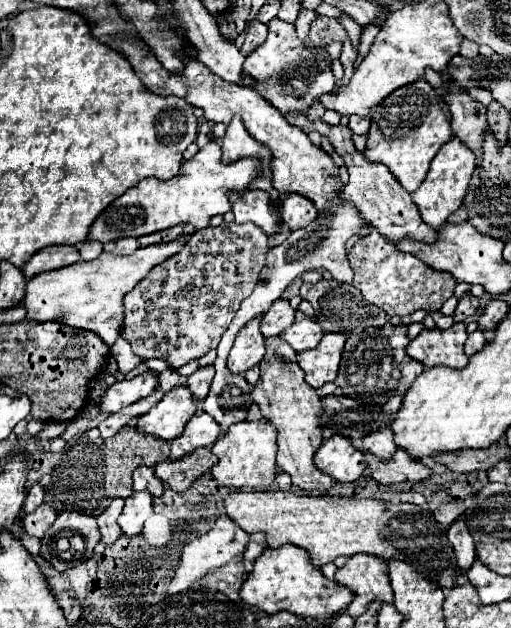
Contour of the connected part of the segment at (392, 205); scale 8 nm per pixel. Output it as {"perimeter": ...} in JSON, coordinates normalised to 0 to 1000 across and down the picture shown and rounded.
{"perimeter":[[[562,178],[562,194],[573,201],[585,201],[593,210],[613,210],[620,207],[628,217],[640,217],[644,226],[652,229],[656,242],[671,252],[679,274],[683,274],[683,293],[667,299],[667,318],[687,318],[703,334],[706,344],[714,344],[714,350],[738,363],[753,379],[765,382],[781,382],[781,379],[812,379],[824,385],[847,385],[851,382],[851,366],[840,363],[824,341],[820,331],[808,325],[804,309],[796,303],[789,303],[789,296],[781,293],[781,287],[765,277],[765,271],[746,261],[746,258],[726,258],[714,252],[710,242],[703,242],[691,232],[691,210],[683,201],[644,201],[632,191],[605,191],[597,178]]]}

